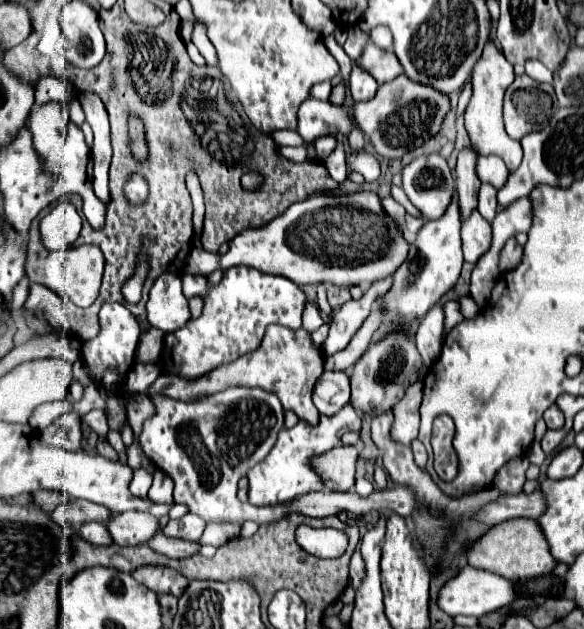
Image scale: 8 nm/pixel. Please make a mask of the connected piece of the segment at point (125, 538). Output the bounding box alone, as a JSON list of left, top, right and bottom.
[106,511,160,545]

